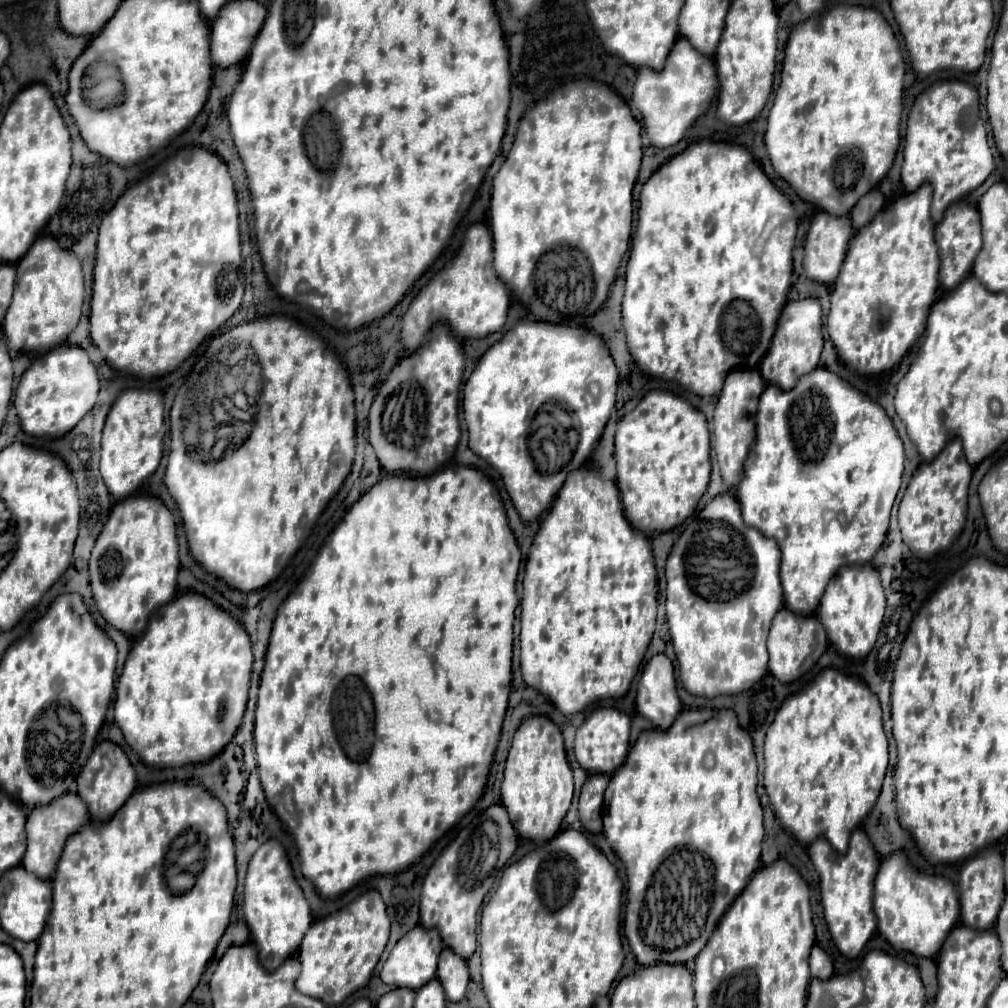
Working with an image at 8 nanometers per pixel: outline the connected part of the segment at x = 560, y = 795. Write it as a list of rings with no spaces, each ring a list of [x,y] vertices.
[[[546,716],[524,718],[514,734],[502,782],[502,806],[510,814],[512,826],[522,838],[536,844],[552,840],[570,808],[572,796],[574,780],[566,760],[560,728]]]

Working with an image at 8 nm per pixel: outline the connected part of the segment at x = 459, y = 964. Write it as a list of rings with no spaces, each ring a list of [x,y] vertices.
[[[450,948],[442,950],[440,962],[438,962],[438,980],[444,988],[448,1002],[460,1002],[464,998],[466,986],[470,982],[468,976],[468,962],[454,954]]]

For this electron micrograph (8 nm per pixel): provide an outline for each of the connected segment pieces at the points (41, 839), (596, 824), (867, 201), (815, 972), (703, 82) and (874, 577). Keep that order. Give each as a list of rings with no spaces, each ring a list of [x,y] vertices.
[[[64,794],[46,806],[36,806],[26,822],[26,854],[22,866],[40,880],[50,880],[66,840],[76,834],[88,822],[86,804],[78,800],[78,794]]]
[[[588,776],[580,792],[578,816],[584,828],[592,834],[602,832],[602,808],[604,808],[604,790],[610,782],[610,776]]]
[[[874,188],[866,196],[862,196],[862,200],[854,206],[854,212],[850,214],[854,230],[860,230],[868,222],[872,222],[874,216],[882,210],[882,206],[884,206],[884,196],[878,188]]]
[[[814,946],[810,952],[810,974],[818,980],[828,980],[832,976],[832,962],[820,946]]]
[[[678,38],[678,42],[674,44],[674,48],[670,52],[670,60],[666,60],[666,68],[662,72],[646,72],[646,68],[642,68],[642,72],[638,72],[632,102],[636,104],[636,108],[640,110],[640,114],[644,118],[646,134],[652,140],[652,144],[658,148],[666,148],[666,146],[678,144],[684,138],[684,132],[696,122],[698,116],[702,116],[706,112],[716,90],[718,90],[718,78],[714,76],[714,62],[710,58],[702,56],[700,52],[696,52],[686,38]]]
[[[864,564],[838,570],[838,576],[834,576],[834,580],[830,580],[826,588],[826,596],[822,598],[822,604],[818,608],[818,616],[826,628],[830,642],[840,654],[848,658],[866,658],[878,640],[884,606],[886,596],[880,584],[878,570],[870,564]]]

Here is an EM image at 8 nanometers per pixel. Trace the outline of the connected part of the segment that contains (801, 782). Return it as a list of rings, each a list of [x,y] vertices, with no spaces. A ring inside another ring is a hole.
[[[828,668],[820,672],[806,690],[786,698],[776,712],[776,718],[766,732],[764,760],[764,788],[782,828],[800,844],[812,844],[818,838],[826,838],[836,852],[846,854],[850,832],[876,804],[888,768],[888,740],[882,728],[878,698],[866,684],[840,670]]]

